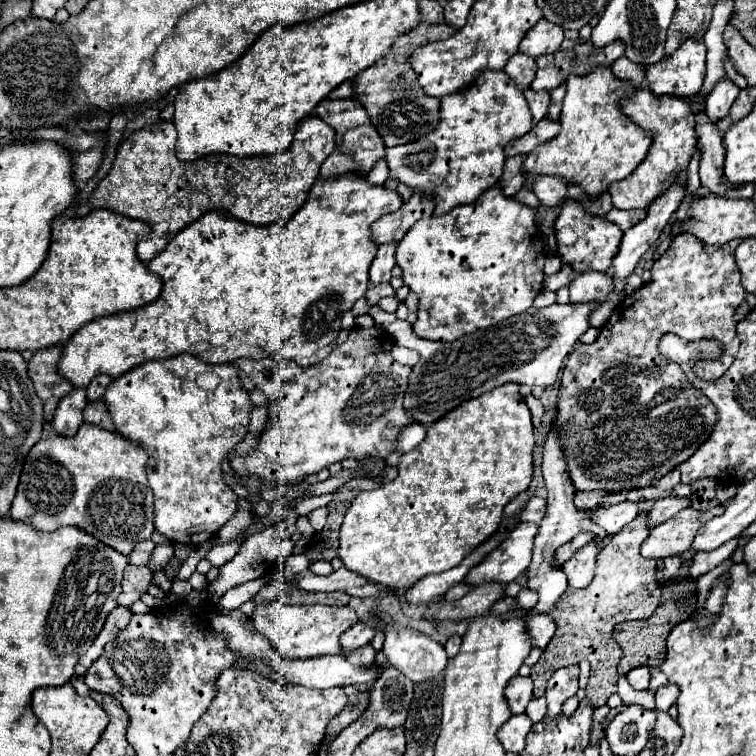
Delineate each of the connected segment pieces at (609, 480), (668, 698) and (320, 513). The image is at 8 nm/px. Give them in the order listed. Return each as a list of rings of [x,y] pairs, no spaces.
[[[679,233],[679,235],[673,237],[667,253],[661,255],[653,263],[651,271],[653,271],[653,275],[651,275],[649,283],[645,283],[641,289],[637,289],[635,293],[625,295],[621,299],[621,303],[615,307],[615,313],[601,327],[601,333],[595,339],[595,343],[591,343],[591,345],[577,343],[573,353],[567,357],[567,365],[565,365],[559,395],[557,395],[557,417],[553,421],[553,429],[559,431],[559,439],[561,439],[561,445],[563,445],[563,455],[565,455],[565,461],[567,461],[567,471],[569,471],[571,483],[575,485],[575,491],[579,491],[579,493],[581,491],[629,491],[629,489],[635,489],[635,487],[651,485],[653,481],[657,481],[663,475],[667,475],[669,471],[673,471],[679,463],[687,461],[687,457],[691,457],[691,453],[695,453],[695,449],[705,441],[707,433],[711,433],[711,423],[715,423],[715,407],[711,405],[711,401],[707,401],[707,397],[701,391],[693,389],[693,385],[685,379],[683,371],[677,365],[671,365],[667,359],[663,359],[657,353],[657,343],[659,343],[659,337],[663,333],[677,333],[679,337],[685,337],[685,339],[715,337],[715,339],[721,339],[723,355],[731,355],[731,363],[733,363],[733,359],[737,355],[737,349],[739,349],[739,337],[735,333],[733,313],[741,305],[741,301],[745,299],[745,289],[741,287],[741,275],[739,275],[739,269],[735,265],[735,257],[729,249],[721,249],[721,251],[715,251],[715,255],[707,255],[703,251],[701,241],[695,235]]]
[[[667,683],[661,689],[657,689],[655,693],[655,703],[657,703],[657,711],[667,711],[679,697],[679,685],[675,683]]]
[[[325,507],[315,509],[315,511],[311,511],[311,513],[307,515],[307,519],[309,519],[309,523],[313,525],[315,531],[321,531],[323,525],[325,525],[325,519],[327,519],[327,509],[325,509]]]

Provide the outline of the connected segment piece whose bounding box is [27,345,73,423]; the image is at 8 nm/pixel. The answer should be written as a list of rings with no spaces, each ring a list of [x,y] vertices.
[[[53,345],[53,347],[45,347],[45,349],[35,351],[31,361],[27,363],[35,391],[39,393],[39,397],[43,397],[43,403],[45,403],[47,423],[51,423],[51,417],[57,409],[59,399],[65,397],[73,389],[73,383],[57,373],[61,355],[63,355],[63,347]]]

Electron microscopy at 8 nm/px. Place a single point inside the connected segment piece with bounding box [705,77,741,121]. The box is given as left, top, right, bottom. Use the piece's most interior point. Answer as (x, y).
(719, 102)

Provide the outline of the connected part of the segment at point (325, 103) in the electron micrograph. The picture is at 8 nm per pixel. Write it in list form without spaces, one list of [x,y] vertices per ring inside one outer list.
[[[323,99],[317,105],[317,117],[321,117],[327,125],[331,125],[337,133],[337,147],[335,151],[323,161],[319,175],[323,179],[327,177],[337,177],[347,171],[361,171],[369,173],[369,169],[385,157],[385,143],[377,129],[371,125],[371,117],[363,109],[363,105],[357,99]]]

